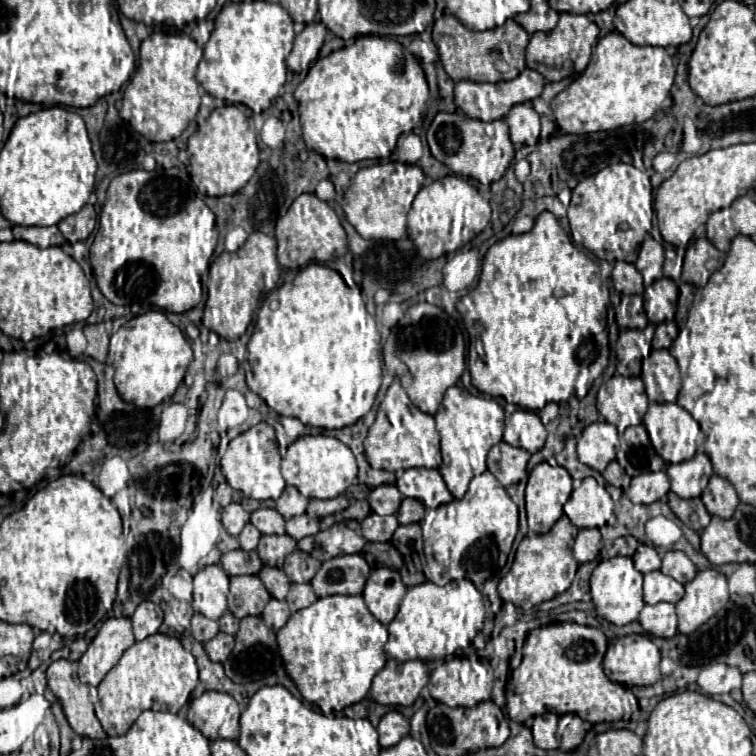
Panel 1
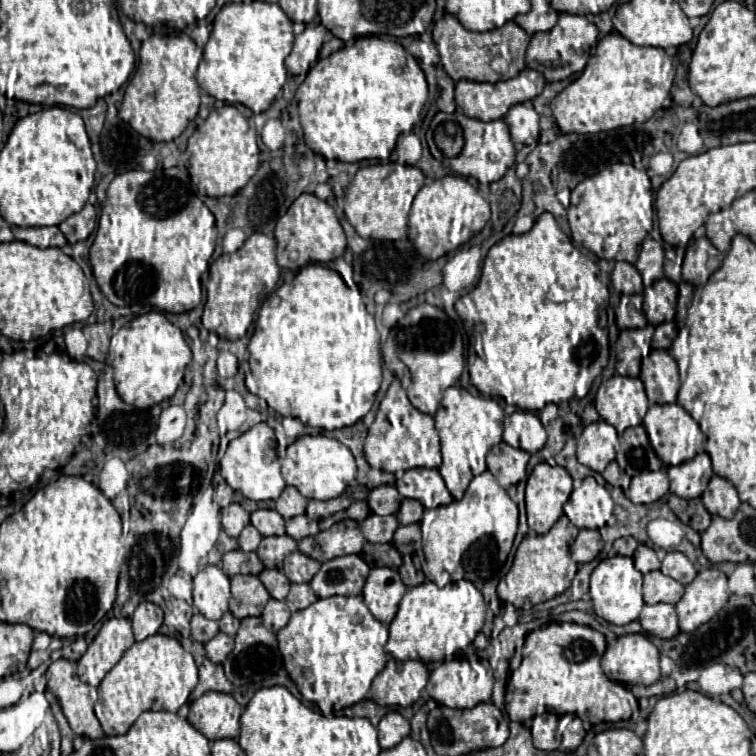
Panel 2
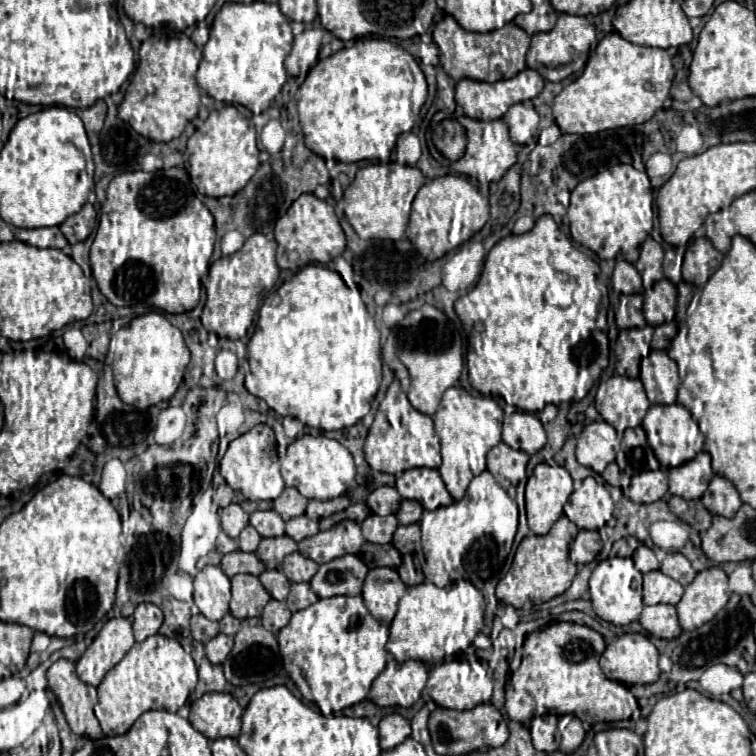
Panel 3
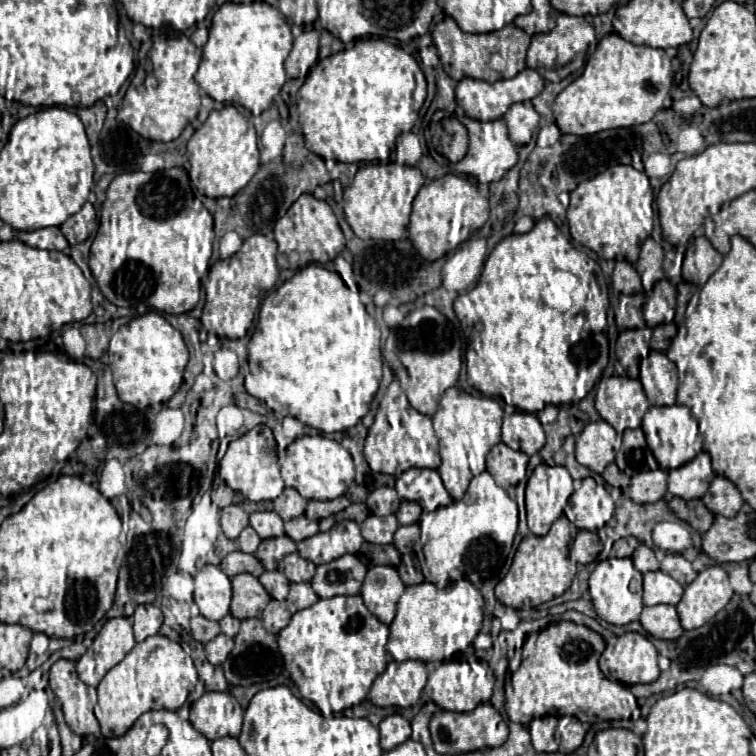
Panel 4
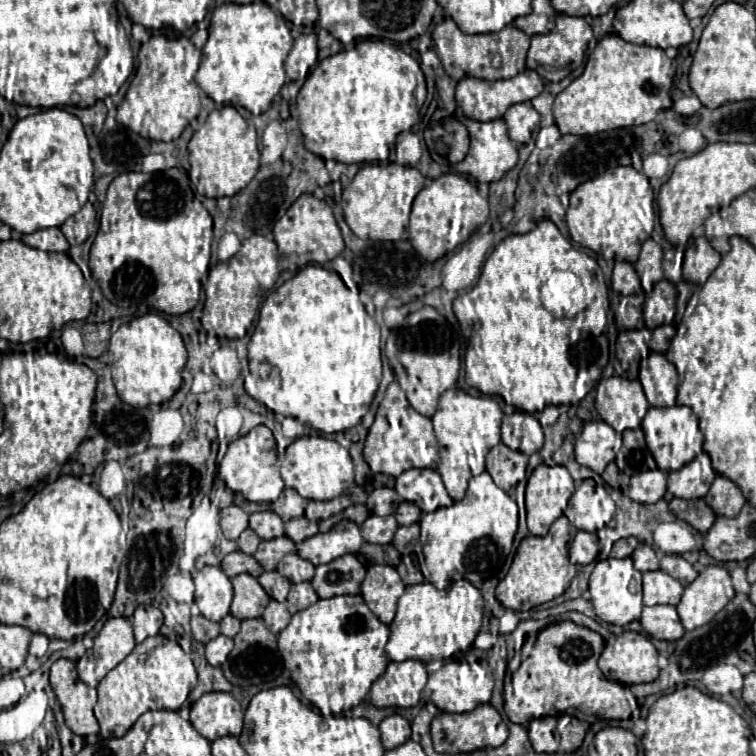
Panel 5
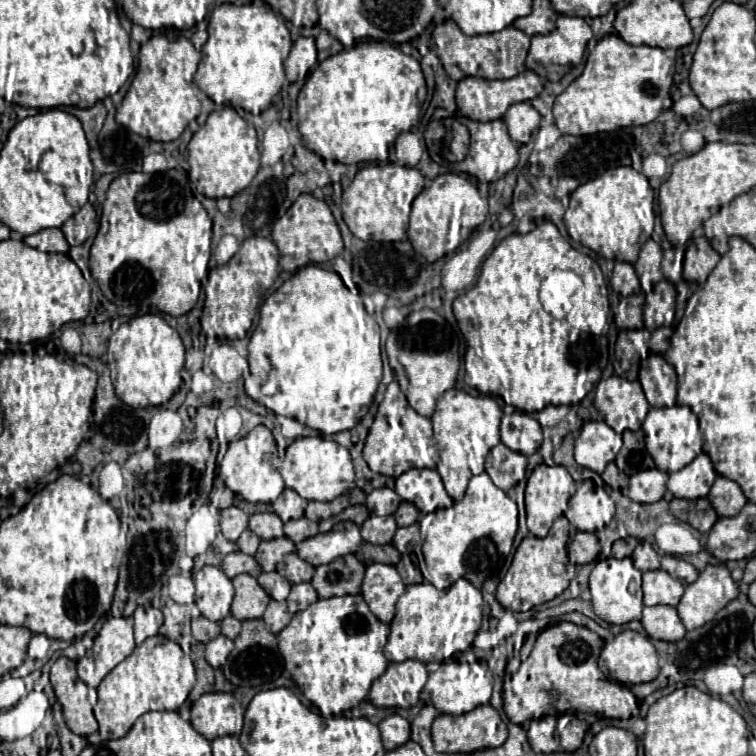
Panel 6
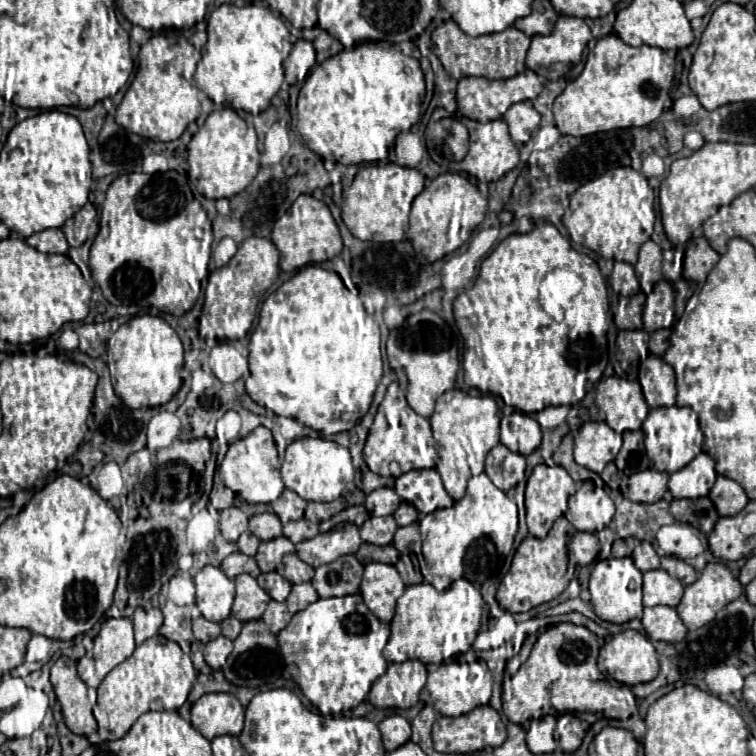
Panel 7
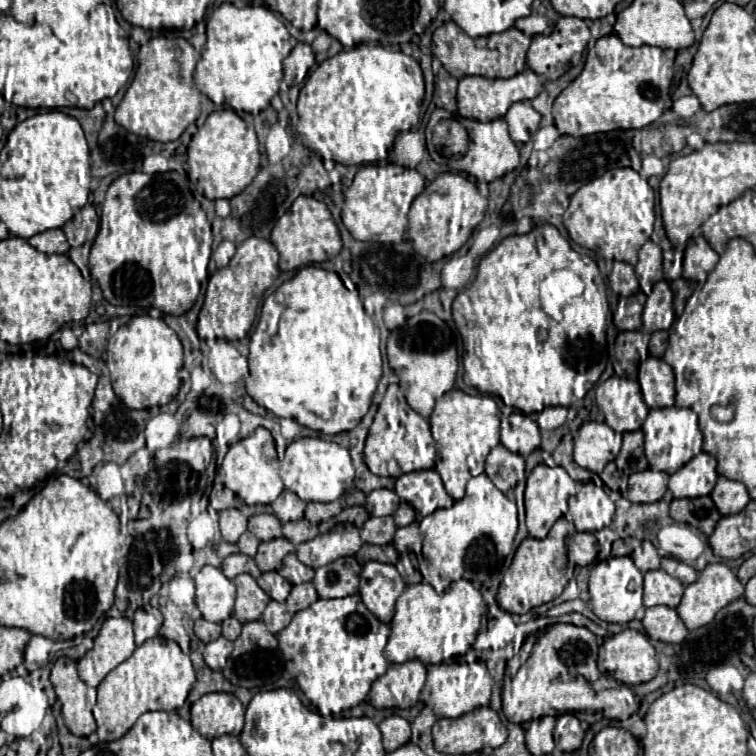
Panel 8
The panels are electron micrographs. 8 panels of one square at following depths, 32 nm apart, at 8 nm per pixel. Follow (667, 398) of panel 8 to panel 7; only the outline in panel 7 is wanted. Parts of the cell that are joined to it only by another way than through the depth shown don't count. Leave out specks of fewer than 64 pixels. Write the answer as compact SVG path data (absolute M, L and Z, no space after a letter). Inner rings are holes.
M648 356L640 364L640 386L650 408L674 406L676 402L676 374L674 368L660 356Z

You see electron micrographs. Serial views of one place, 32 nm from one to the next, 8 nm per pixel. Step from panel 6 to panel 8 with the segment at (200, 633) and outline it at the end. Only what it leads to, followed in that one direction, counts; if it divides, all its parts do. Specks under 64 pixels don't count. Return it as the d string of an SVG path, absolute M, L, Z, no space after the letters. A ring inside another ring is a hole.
M198 618L194 622L194 634L196 638L200 638L202 642L212 642L216 638L220 638L220 624L214 624L214 622L208 622L204 618Z

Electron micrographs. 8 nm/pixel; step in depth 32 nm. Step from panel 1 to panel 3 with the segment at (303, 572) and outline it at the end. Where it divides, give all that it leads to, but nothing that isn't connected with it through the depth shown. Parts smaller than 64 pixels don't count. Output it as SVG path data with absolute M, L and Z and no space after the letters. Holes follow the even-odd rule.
M292 552L284 558L282 570L290 582L310 582L318 570L318 564L310 558L302 556L300 552Z

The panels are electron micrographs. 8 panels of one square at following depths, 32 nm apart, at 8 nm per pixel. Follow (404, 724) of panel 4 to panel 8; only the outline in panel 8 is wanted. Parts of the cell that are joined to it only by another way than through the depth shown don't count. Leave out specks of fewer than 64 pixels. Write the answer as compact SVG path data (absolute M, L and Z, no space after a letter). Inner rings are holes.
M388 716L380 722L386 752L392 752L410 740L410 724L402 716Z

